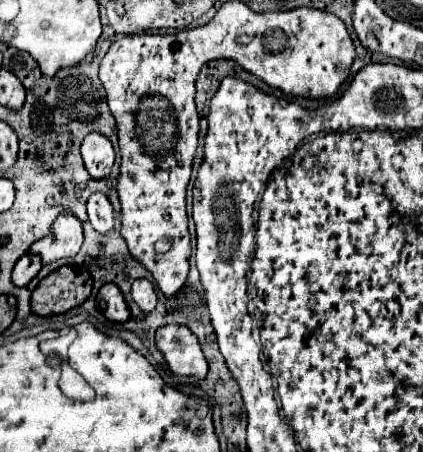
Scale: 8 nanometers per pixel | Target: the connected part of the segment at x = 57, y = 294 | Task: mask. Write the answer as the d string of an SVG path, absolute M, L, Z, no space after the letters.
M62 266L48 274L32 292L30 308L36 316L64 314L80 306L92 290L92 278L88 270L78 266Z

